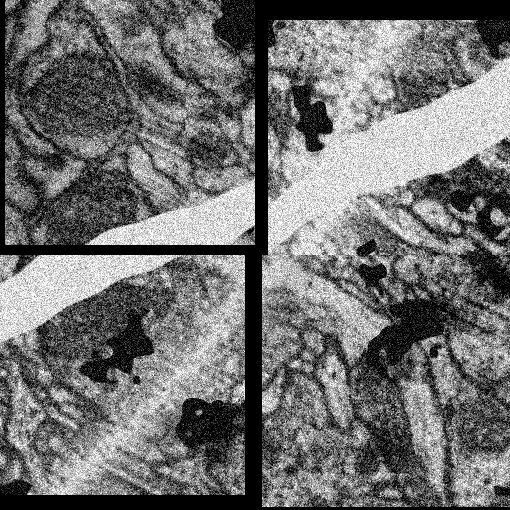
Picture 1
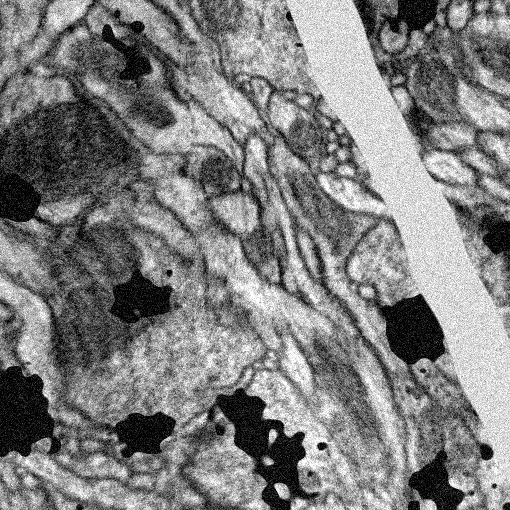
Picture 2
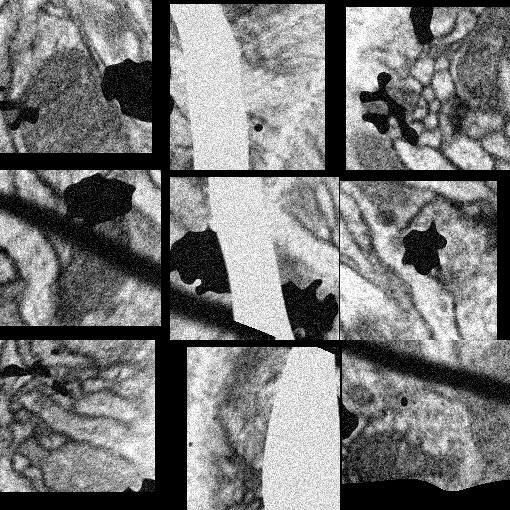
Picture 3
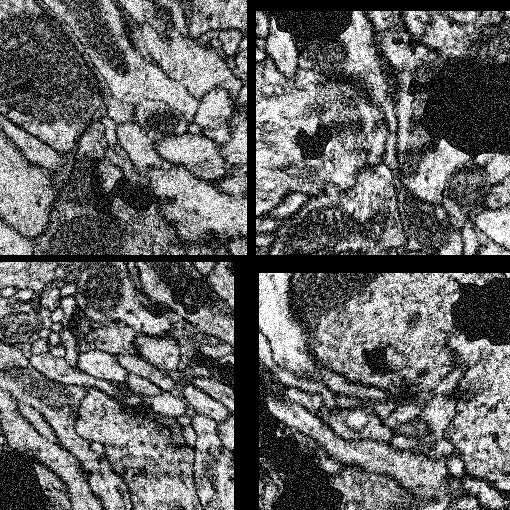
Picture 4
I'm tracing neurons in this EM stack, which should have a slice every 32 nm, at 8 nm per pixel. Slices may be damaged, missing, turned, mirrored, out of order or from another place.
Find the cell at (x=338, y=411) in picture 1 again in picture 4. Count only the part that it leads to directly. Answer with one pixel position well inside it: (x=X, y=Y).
(x=280, y=43)

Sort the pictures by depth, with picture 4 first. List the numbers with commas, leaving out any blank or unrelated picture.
4, 2, 3, 1

